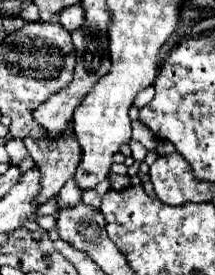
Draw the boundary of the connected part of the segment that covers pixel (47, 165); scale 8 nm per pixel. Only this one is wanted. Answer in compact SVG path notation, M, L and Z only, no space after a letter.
M74 136L62 138L54 144L50 140L26 138L24 144L42 174L40 192L34 198L34 202L46 204L74 176L76 166L80 162L80 148L78 148Z

